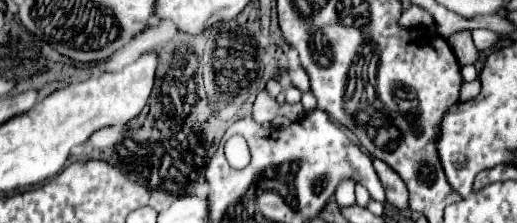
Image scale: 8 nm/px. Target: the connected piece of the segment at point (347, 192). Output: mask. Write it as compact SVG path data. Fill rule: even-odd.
M350 178L342 180L342 182L336 186L334 200L336 200L340 206L352 206L352 204L356 202L356 198L354 198L354 180L350 180Z

